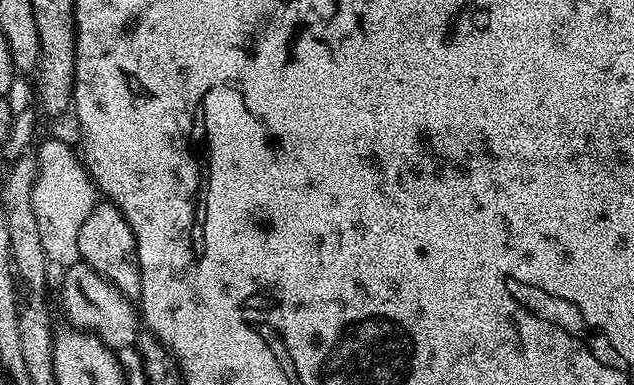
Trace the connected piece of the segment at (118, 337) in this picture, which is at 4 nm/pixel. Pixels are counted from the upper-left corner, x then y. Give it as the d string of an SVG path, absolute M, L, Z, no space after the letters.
M76 262L66 269L63 285L59 288L59 304L67 315L66 323L81 332L98 336L102 344L112 350L127 348L136 343L141 335L141 316L136 305L126 295L101 278L90 266Z

